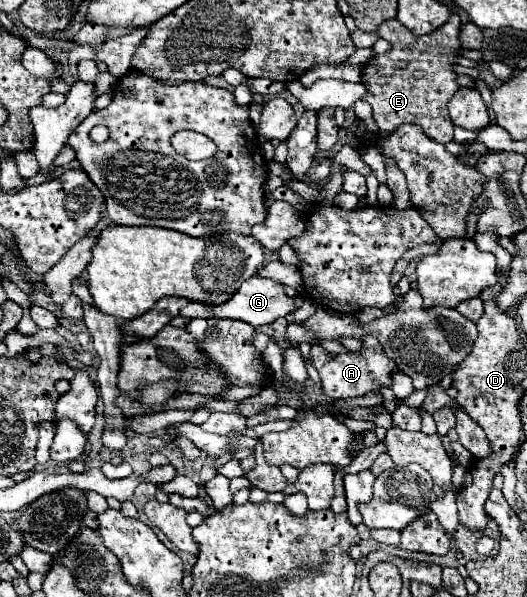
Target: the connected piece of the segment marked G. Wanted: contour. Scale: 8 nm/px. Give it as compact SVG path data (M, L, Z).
M257 275L247 279L223 305L203 305L213 313L213 317L239 319L253 327L273 323L275 319L295 311L293 299L285 295L279 283Z

